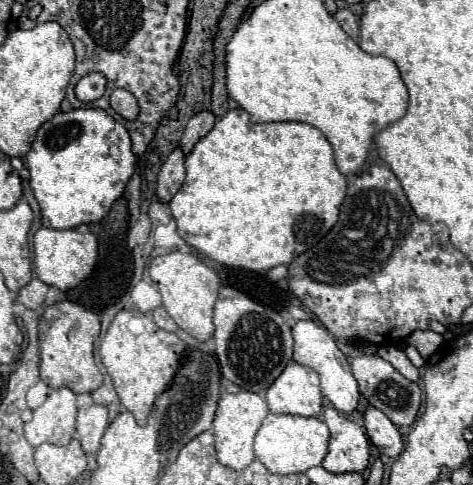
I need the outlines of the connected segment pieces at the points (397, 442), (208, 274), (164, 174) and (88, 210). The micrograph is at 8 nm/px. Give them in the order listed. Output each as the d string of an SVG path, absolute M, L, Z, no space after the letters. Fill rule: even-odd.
M371 405L367 407L363 417L365 417L367 437L371 439L371 443L377 445L379 451L385 455L399 455L403 449L403 439L397 427L389 421L389 417Z
M173 219L167 225L159 225L155 229L153 237L155 237L155 245L157 247L174 249L169 253L156 256L153 261L149 262L146 270L149 272L151 281L155 281L155 285L161 291L163 305L165 305L167 313L181 327L180 330L177 329L175 335L179 339L183 339L185 343L187 343L186 337L191 339L195 337L197 341L205 343L207 339L213 337L213 331L215 331L213 305L215 305L215 301L219 297L219 285L221 285L219 274L213 269L209 269L203 261L197 259L192 248L190 247L189 249L189 245L179 237ZM177 247L179 248L177 249Z
M175 149L163 163L159 177L157 177L157 189L155 189L155 195L161 203L169 203L173 195L181 189L185 181L183 163L185 163L185 155L181 153L181 149Z
M73 109L69 113L53 115L47 123L39 127L31 149L25 155L25 167L31 173L31 189L41 207L43 221L53 229L71 229L81 223L103 219L109 213L111 205L125 191L125 185L135 172L136 162L127 129L103 109Z

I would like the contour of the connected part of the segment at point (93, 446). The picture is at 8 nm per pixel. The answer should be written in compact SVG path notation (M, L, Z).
M105 405L81 407L77 413L77 435L85 453L97 453L101 437L109 425L109 411Z

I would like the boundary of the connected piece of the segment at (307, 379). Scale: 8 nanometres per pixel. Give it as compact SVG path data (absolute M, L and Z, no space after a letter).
M291 363L267 389L267 403L271 413L287 413L301 417L317 417L323 411L323 395L319 375L305 367Z

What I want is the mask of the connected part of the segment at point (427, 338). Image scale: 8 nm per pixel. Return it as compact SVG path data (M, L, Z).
M427 329L427 331L415 331L415 333L411 333L407 337L407 343L413 345L423 359L429 359L443 345L443 337L439 333L433 333L433 331Z

